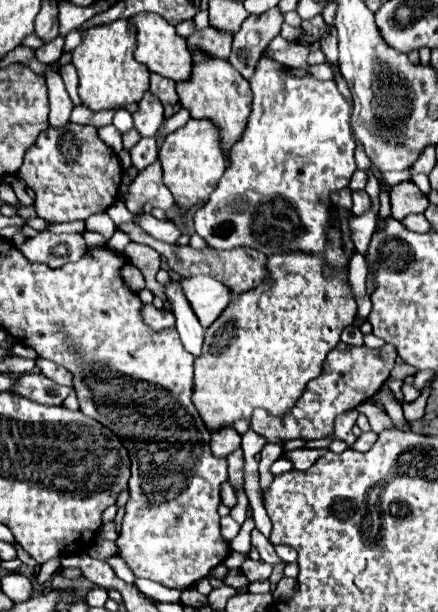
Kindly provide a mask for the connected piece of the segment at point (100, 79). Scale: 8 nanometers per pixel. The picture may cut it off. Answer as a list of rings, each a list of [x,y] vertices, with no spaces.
[[[117,20],[105,26],[89,28],[83,36],[83,42],[73,50],[73,64],[79,74],[77,92],[81,104],[91,108],[91,112],[101,112],[139,102],[149,90],[149,70],[133,58],[135,36],[129,32],[129,24],[125,20]]]

